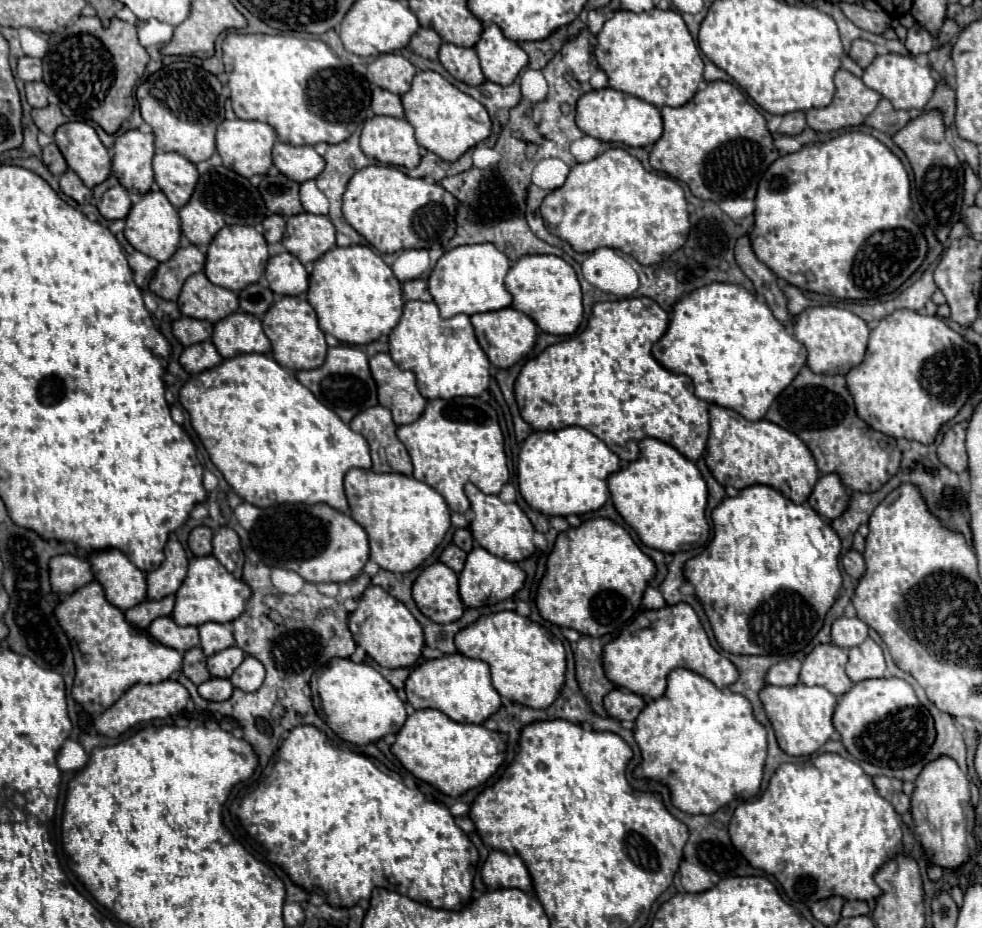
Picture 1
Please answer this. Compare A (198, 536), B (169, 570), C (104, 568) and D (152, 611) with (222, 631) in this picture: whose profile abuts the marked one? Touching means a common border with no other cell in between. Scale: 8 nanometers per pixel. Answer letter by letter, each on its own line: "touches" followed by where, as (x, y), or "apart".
A: apart
B: apart
C: apart
D: apart

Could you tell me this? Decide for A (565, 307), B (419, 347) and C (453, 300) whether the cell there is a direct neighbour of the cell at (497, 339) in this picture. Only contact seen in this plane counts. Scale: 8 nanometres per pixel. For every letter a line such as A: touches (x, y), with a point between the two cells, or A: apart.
A: touches (527, 315)
B: touches (479, 343)
C: touches (490, 311)

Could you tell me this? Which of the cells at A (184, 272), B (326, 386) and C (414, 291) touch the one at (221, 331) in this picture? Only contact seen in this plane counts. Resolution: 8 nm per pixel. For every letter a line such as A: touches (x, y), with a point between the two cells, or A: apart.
A: apart
B: apart
C: apart

